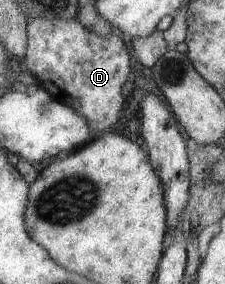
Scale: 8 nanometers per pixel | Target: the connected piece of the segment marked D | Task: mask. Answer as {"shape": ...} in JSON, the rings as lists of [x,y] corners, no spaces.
{"shape":[[[34,17],[27,25],[27,49],[21,61],[23,68],[27,68],[34,74],[40,87],[88,118],[92,130],[106,130],[120,118],[120,112],[124,106],[122,86],[126,80],[129,80],[130,58],[133,56],[130,56],[130,50],[126,48],[124,40],[116,36],[116,30],[108,36],[100,36],[84,28],[76,19]]]}

